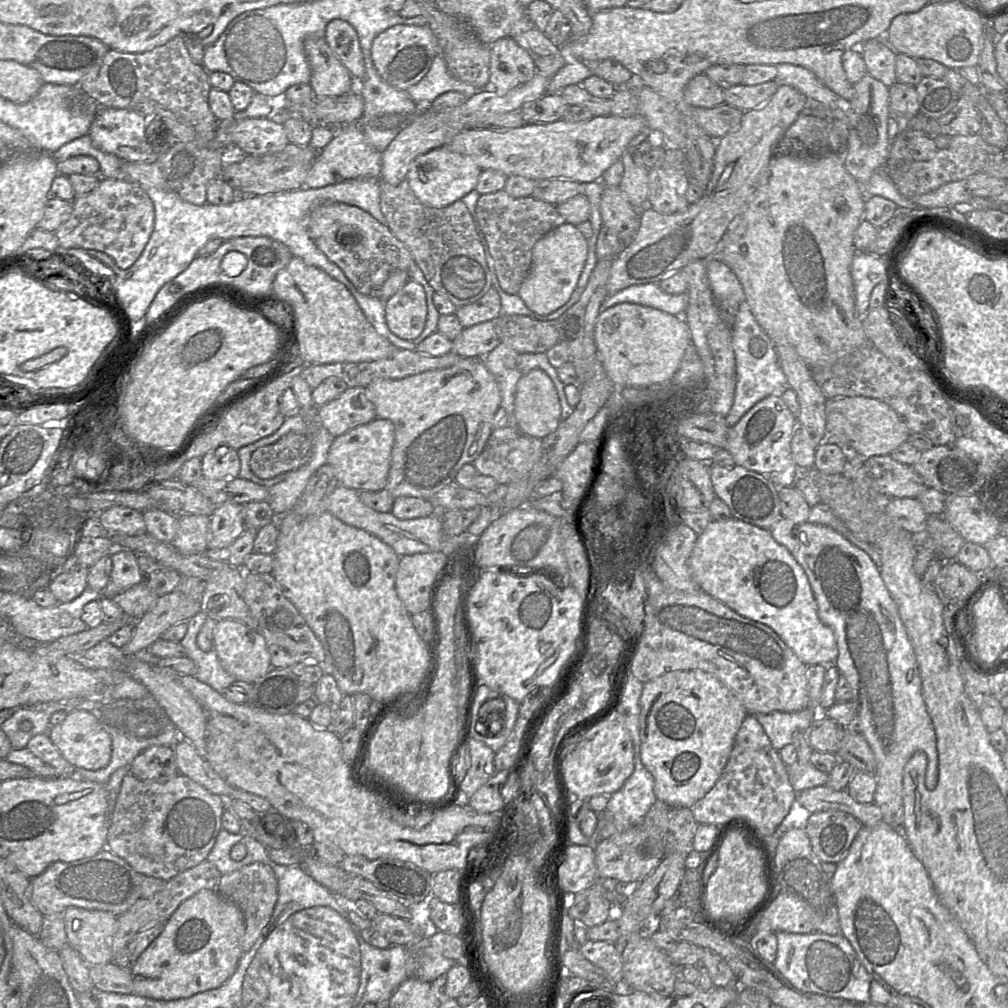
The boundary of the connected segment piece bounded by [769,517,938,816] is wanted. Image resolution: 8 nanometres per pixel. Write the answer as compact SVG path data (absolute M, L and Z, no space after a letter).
M783 517L772 525L769 532L803 568L817 602L819 619L835 634L838 656L834 664L848 681L852 692L851 701L857 709L853 727L866 739L876 758L877 787L873 803L889 814L899 816L902 810L902 781L906 763L916 751L925 752L928 760L925 785L933 790L938 782L938 752L935 730L922 694L922 680L916 656L897 604L868 554L831 527L808 521L795 524Z

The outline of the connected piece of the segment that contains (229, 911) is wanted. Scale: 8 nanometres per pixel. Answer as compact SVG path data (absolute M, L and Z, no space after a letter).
M203 889L185 900L165 923L162 933L131 966L133 993L155 1000L177 1000L219 988L236 971L244 952L241 948L245 934L245 918L241 909L223 898L216 889Z

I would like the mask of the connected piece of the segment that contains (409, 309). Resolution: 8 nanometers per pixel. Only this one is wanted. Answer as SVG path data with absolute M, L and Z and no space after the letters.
M409 281L385 301L385 319L390 331L401 339L415 340L424 330L427 301L423 286Z

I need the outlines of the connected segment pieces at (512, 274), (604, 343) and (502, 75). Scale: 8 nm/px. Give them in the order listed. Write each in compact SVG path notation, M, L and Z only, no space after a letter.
M503 189L480 195L476 216L494 259L499 284L510 295L518 294L530 271L534 245L549 231L566 223L555 205L532 196L513 198Z
M625 302L601 310L596 320L595 343L598 358L616 390L624 387L667 387L668 391L691 338L682 317Z
M503 37L490 45L489 82L495 91L507 92L535 73L532 57L513 38Z

